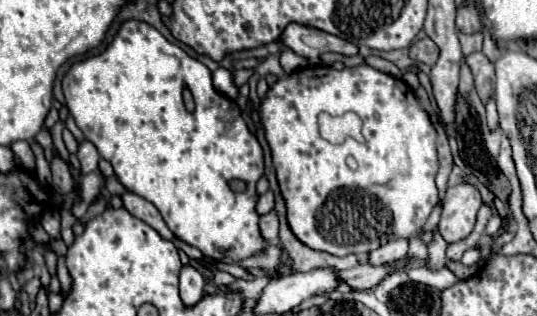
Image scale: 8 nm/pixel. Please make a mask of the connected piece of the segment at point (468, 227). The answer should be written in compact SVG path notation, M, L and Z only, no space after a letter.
M463 182L447 188L439 232L447 242L457 242L471 234L475 216L481 206L481 194L475 186Z

